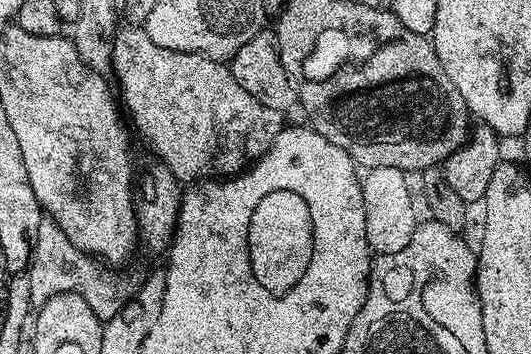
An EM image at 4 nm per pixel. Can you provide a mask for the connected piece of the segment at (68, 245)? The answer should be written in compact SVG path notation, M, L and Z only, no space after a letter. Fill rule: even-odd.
M43 220L39 224L37 238L33 241L33 253L29 259L29 301L39 308L53 294L78 294L87 300L91 312L109 322L111 316L121 311L127 301L127 290L121 286L109 286L109 274L104 265L98 264L90 255L85 254L52 220ZM97 265L97 266L96 266Z

